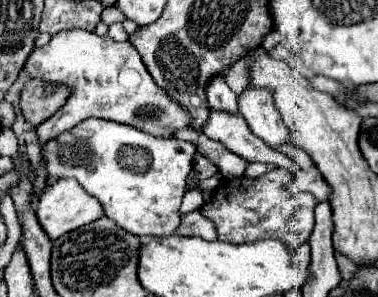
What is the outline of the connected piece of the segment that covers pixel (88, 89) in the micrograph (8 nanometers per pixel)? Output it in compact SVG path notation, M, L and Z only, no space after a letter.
M79 28L65 30L53 36L49 44L35 48L25 62L25 70L31 78L69 84L73 88L73 96L65 102L65 106L37 126L41 148L61 132L69 132L73 126L91 116L137 126L145 132L153 132L155 136L171 136L169 128L183 128L189 124L189 116L185 116L185 112L181 112L181 108L177 108L177 104L173 104L173 100L157 88L131 42L115 42L109 36L101 38Z

